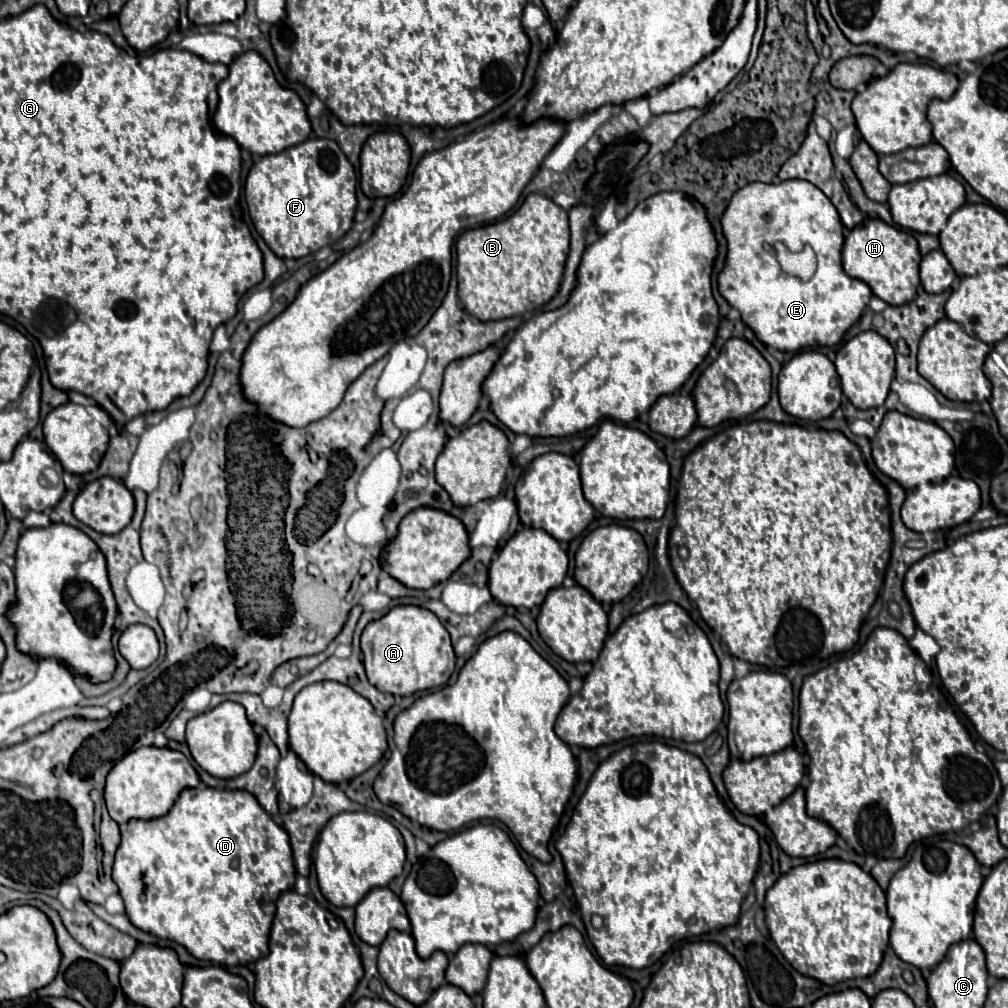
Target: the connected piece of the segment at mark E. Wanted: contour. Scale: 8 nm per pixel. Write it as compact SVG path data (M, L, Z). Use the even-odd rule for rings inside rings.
M786 180L780 184L764 184L764 182L746 184L730 198L720 218L720 224L728 244L728 252L726 252L726 264L718 274L718 292L726 298L726 302L732 308L740 312L742 322L752 328L752 332L762 344L772 346L780 352L798 352L814 344L834 346L842 340L848 328L862 316L872 296L872 290L862 280L850 278L842 270L840 252L844 244L844 226L840 222L834 204L830 204L830 200L826 200L826 196L822 196L822 192L814 188L814 184L806 180ZM774 236L790 252L800 252L806 244L812 246L818 258L818 268L812 280L800 282L798 278L788 276L780 270L774 250L774 242L776 242Z

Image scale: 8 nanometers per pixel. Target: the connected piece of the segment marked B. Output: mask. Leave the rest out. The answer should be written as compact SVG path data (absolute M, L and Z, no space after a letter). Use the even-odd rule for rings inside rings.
M528 194L524 204L508 218L470 228L458 238L458 298L482 322L534 312L556 296L568 250L568 212L544 194Z

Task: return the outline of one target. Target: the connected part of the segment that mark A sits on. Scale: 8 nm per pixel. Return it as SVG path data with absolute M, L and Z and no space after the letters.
M396 606L384 618L370 622L362 634L362 654L370 684L392 696L440 688L448 682L456 664L448 630L430 610L420 606Z

